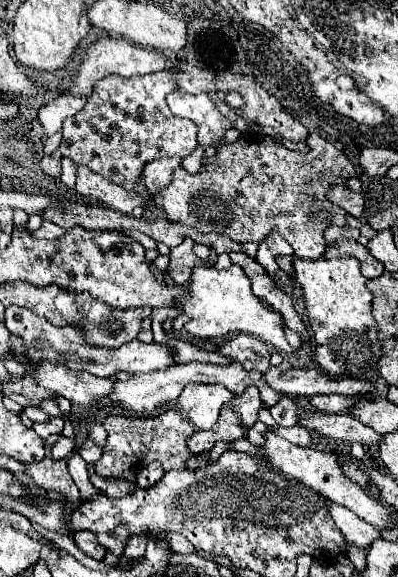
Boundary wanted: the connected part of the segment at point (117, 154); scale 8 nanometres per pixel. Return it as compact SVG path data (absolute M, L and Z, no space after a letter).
M167 71L131 79L123 79L121 75L103 77L85 107L63 123L61 155L131 191L149 161L159 157L187 157L197 149L195 123L173 115L165 103L165 95L173 89L175 77Z

